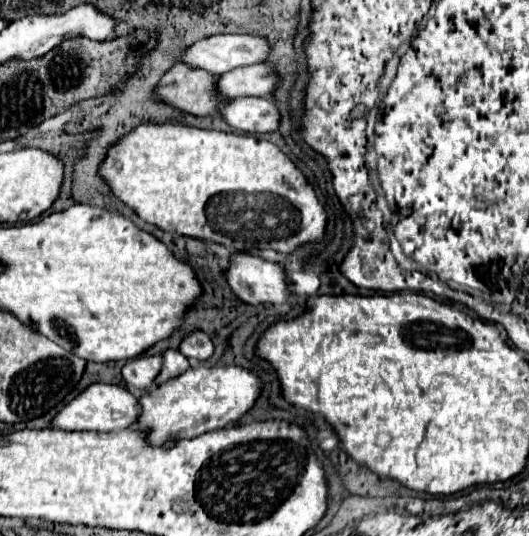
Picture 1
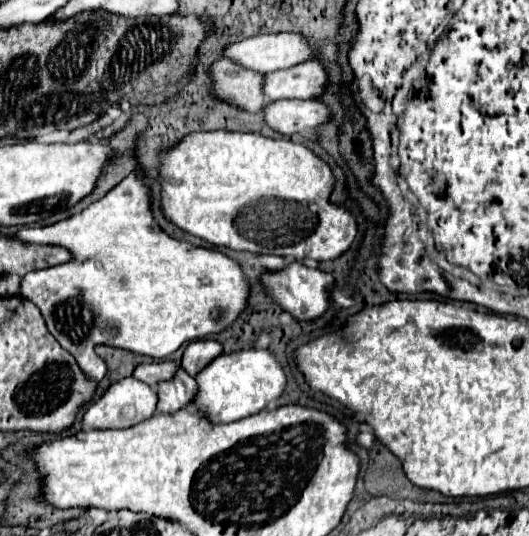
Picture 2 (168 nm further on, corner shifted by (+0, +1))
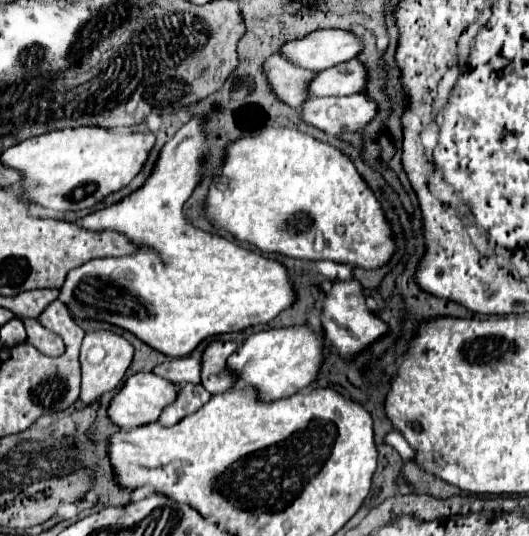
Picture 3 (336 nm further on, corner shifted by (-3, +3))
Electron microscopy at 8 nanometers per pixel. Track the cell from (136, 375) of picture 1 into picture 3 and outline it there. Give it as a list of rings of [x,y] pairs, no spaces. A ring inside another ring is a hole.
[[[185,356],[185,358],[165,360],[163,364],[153,368],[153,374],[161,376],[161,378],[165,378],[169,382],[175,382],[175,384],[183,384],[183,382],[197,384],[199,382],[199,370],[201,370],[199,358]]]

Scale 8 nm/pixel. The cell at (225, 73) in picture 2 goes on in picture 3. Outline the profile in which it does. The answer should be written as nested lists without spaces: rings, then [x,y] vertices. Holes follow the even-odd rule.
[[[273,54],[265,60],[265,78],[269,78],[269,86],[273,86],[273,94],[277,94],[279,102],[285,106],[301,106],[307,100],[307,82],[315,76],[311,70],[303,70],[293,66],[289,60]]]

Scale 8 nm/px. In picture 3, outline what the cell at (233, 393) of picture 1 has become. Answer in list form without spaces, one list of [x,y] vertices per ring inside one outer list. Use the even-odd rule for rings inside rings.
[[[293,326],[281,330],[265,330],[249,336],[245,344],[231,354],[225,368],[235,380],[253,386],[257,390],[259,402],[273,402],[279,398],[293,396],[299,390],[307,388],[315,380],[321,360],[323,342],[319,332],[307,326]]]

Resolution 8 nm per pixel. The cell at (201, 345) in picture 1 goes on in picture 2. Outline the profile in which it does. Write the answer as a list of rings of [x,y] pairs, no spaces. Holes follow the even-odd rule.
[[[194,340],[184,350],[182,368],[190,376],[196,376],[202,368],[206,368],[220,354],[222,354],[222,344],[218,340]]]

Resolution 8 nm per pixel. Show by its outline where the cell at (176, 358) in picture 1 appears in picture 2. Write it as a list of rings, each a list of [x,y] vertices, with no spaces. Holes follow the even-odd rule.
[[[178,370],[178,376],[166,384],[158,384],[158,403],[155,413],[172,414],[194,402],[198,384],[186,370]]]

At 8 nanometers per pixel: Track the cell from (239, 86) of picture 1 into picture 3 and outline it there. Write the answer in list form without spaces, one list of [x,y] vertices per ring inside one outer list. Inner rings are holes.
[[[353,58],[349,62],[341,62],[337,66],[317,72],[317,78],[309,82],[309,96],[351,96],[361,92],[363,86],[365,86],[365,68],[361,66],[361,62]]]

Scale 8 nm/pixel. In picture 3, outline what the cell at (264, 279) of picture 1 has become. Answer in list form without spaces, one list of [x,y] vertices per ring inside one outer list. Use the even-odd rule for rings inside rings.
[[[333,280],[331,292],[325,292],[321,300],[321,328],[331,348],[335,348],[343,358],[361,352],[365,346],[375,342],[387,332],[387,324],[381,322],[365,304],[365,292],[361,284],[353,280]]]

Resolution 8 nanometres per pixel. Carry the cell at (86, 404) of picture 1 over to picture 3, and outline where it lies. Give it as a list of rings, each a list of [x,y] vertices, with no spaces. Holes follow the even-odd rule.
[[[137,372],[133,376],[129,376],[123,384],[123,388],[113,396],[113,400],[109,402],[109,408],[107,408],[107,416],[109,420],[119,426],[119,428],[135,428],[135,426],[141,426],[141,424],[147,424],[147,422],[155,422],[161,414],[161,410],[175,398],[177,394],[177,386],[151,374],[151,372]]]

